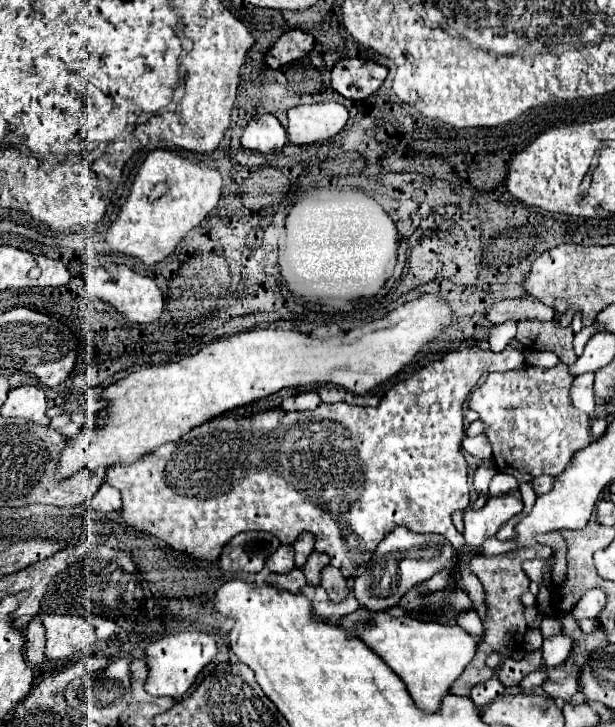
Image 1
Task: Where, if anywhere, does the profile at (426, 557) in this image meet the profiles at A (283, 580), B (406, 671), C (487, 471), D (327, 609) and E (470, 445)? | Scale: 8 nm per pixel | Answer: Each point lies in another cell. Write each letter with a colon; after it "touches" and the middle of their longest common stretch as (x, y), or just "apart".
A: apart
B: touches (374, 611)
C: apart
D: touches (354, 594)
E: apart

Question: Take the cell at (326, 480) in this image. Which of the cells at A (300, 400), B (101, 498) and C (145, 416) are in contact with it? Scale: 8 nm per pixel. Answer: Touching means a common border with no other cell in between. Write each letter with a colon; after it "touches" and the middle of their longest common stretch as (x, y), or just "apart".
A: touches (303, 411)
B: touches (118, 490)
C: touches (163, 444)

